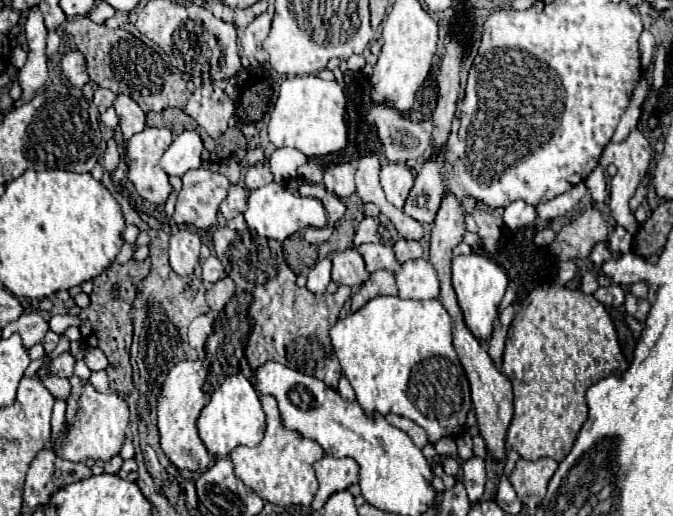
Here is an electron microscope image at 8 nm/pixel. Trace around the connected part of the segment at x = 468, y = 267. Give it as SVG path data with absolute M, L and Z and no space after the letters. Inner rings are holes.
M471 254L471 256L455 256L453 258L453 288L459 300L459 306L465 316L467 328L473 332L475 338L489 340L493 332L493 322L499 312L501 298L505 294L509 280L507 274L485 254Z

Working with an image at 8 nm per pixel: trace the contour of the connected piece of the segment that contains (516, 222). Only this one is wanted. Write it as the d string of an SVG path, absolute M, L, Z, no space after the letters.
M515 200L511 202L505 212L503 212L503 222L509 230L517 230L517 228L525 228L529 224L533 224L537 218L537 212L533 206L525 204L523 200Z

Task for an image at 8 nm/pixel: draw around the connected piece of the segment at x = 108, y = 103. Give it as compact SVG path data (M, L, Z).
M97 88L97 90L95 90L95 98L93 98L93 102L95 102L95 106L99 108L99 112L105 112L107 108L113 106L113 102L115 102L115 94L113 94L111 90L107 90L107 88Z

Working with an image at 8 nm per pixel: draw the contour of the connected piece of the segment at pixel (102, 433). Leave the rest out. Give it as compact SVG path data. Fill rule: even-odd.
M71 376L71 396L67 398L67 440L57 448L57 454L65 460L71 460L71 462L85 462L87 458L93 458L93 460L111 460L113 456L119 454L125 438L127 438L127 426L129 426L129 406L123 398L119 398L117 394L101 394L97 392L89 382L83 384L77 376Z

